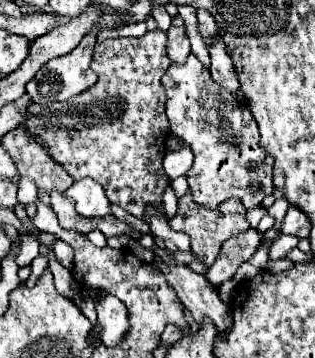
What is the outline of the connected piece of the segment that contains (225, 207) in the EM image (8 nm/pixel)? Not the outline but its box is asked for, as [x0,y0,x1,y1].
[169,193,249,267]

